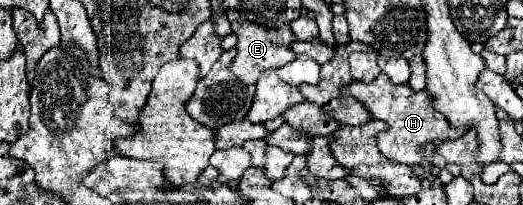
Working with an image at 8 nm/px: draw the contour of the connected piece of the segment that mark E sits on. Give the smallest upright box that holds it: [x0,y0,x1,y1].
[229,20,295,84]

